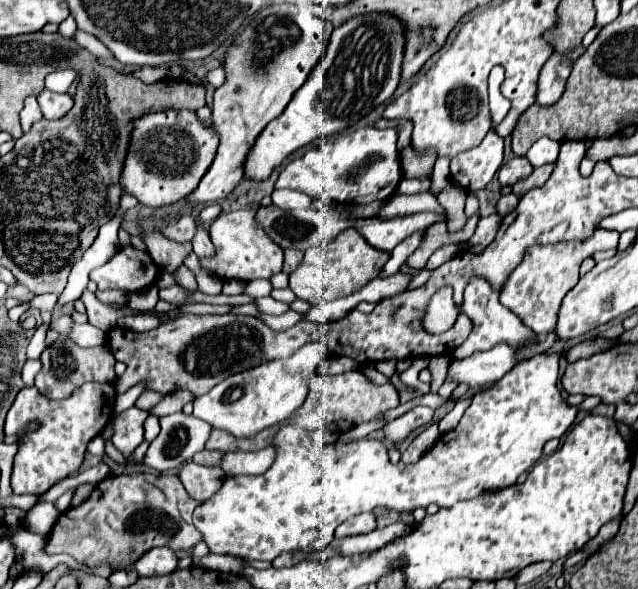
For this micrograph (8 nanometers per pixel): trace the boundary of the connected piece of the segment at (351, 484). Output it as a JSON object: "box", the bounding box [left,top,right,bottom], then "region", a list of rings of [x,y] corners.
{"box":[194,352,600,562],"region":[[[556,352],[536,354],[518,362],[500,382],[474,392],[460,424],[442,434],[434,448],[410,466],[402,462],[392,464],[388,460],[388,450],[380,440],[362,438],[346,444],[312,444],[308,434],[298,426],[282,426],[272,442],[278,448],[274,464],[260,476],[230,476],[216,498],[202,502],[194,510],[194,526],[200,530],[212,552],[272,562],[282,552],[310,552],[328,546],[338,524],[350,516],[370,512],[376,506],[386,506],[396,512],[414,512],[416,508],[426,508],[430,504],[452,506],[454,502],[474,498],[488,488],[512,486],[520,474],[528,472],[540,460],[542,446],[550,438],[560,438],[572,426],[580,408],[592,410],[600,404],[598,396],[588,396],[582,406],[570,406],[562,398],[558,390],[558,360],[560,356]]]}

